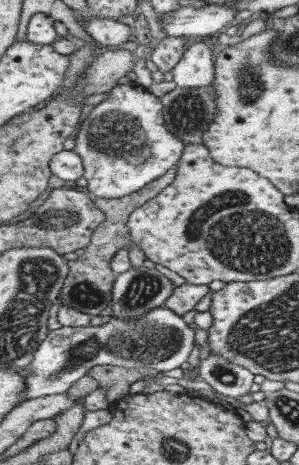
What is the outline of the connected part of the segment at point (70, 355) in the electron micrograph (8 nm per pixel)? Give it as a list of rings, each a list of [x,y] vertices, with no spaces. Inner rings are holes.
[[[164,304],[149,310],[142,317],[136,319],[120,319],[111,316],[109,322],[101,326],[67,326],[51,330],[37,348],[34,358],[27,368],[21,402],[41,396],[51,396],[51,394],[67,393],[79,378],[87,376],[89,371],[99,364],[114,364],[125,370],[150,368],[161,371],[162,374],[169,370],[180,369],[181,365],[187,362],[189,354],[194,348],[194,343],[195,331],[183,321],[182,316]]]

